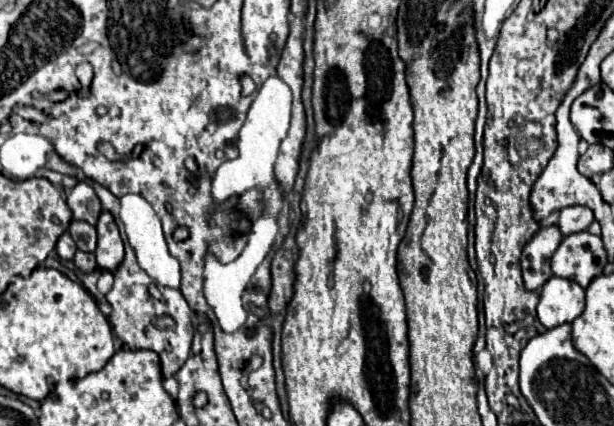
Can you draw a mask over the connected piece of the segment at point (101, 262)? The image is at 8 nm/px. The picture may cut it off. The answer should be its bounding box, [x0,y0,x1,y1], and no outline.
[95,210,125,272]

